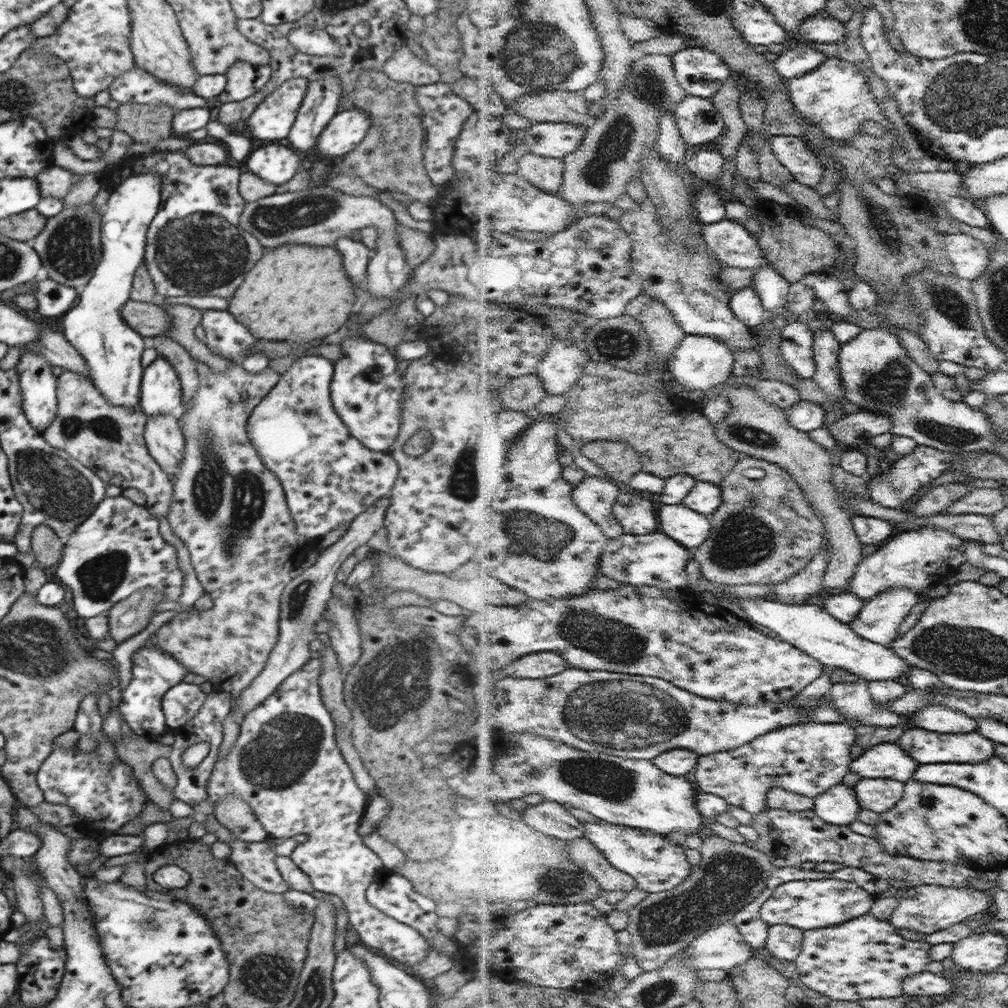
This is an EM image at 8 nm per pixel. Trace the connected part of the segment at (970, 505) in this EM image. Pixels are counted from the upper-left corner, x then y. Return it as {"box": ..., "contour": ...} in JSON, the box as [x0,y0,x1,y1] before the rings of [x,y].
{"box":[944,488,1006,516],"contour":[[[972,488],[970,493],[953,502],[948,508],[945,508],[944,513],[974,513],[992,516],[1004,507],[1006,507],[1006,501],[1003,489]]]}

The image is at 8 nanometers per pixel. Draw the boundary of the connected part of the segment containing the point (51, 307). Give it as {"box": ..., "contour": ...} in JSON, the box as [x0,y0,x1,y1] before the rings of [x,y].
{"box":[35,278,78,319],"contour":[[[50,278],[35,282],[36,311],[46,319],[60,317],[77,303],[78,293],[78,290]]]}

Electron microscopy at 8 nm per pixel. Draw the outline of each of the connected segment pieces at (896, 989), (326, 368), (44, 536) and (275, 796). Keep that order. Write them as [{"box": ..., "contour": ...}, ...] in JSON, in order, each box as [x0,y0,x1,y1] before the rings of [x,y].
[{"box":[796,912,932,1000],"contour":[[[870,912],[844,924],[806,931],[804,952],[796,964],[805,985],[834,1000],[898,998],[905,994],[909,976],[926,971],[930,949],[932,944],[904,938],[894,923]]]},{"box":[247,355,399,546],"contour":[[[306,355],[298,359],[274,385],[274,388],[254,407],[247,420],[250,442],[258,452],[264,466],[280,481],[287,507],[294,521],[295,533],[307,536],[304,544],[315,546],[318,541],[338,526],[347,526],[374,504],[379,498],[389,496],[399,475],[399,466],[387,453],[366,449],[354,438],[343,420],[334,410],[330,383],[334,364],[319,355]]]},{"box":[31,525,65,568],"contour":[[[40,525],[33,528],[31,550],[34,551],[33,568],[44,568],[58,564],[61,559],[65,540],[61,539],[49,526]]]},{"box":[206,660,431,967],"contour":[[[309,660],[300,670],[290,674],[262,704],[256,705],[244,716],[239,724],[238,740],[225,757],[215,762],[206,793],[213,802],[222,801],[228,795],[242,797],[270,838],[288,839],[294,835],[306,835],[307,839],[298,843],[289,856],[294,864],[311,878],[315,890],[336,894],[341,898],[347,909],[348,920],[362,942],[411,967],[427,956],[431,946],[415,928],[386,916],[366,903],[365,892],[376,871],[384,866],[380,857],[363,843],[357,831],[369,799],[356,785],[350,767],[336,747],[336,725],[324,706],[318,684],[320,669],[322,660]]]}]

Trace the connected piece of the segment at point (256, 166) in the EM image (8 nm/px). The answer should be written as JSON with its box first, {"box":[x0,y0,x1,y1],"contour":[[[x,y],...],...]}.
{"box":[246,144,300,189],"contour":[[[272,144],[252,151],[246,160],[246,168],[258,179],[279,189],[298,174],[300,157],[284,145]]]}

